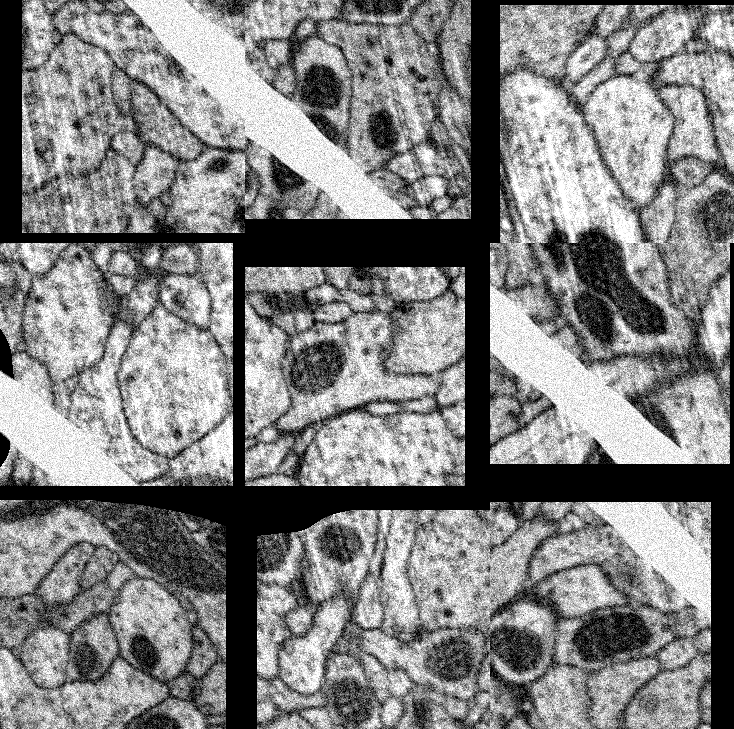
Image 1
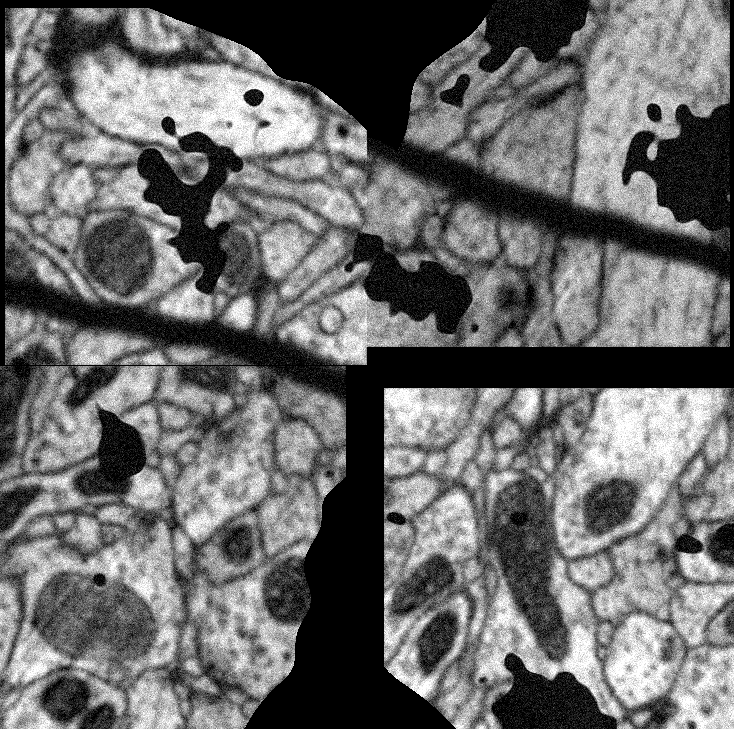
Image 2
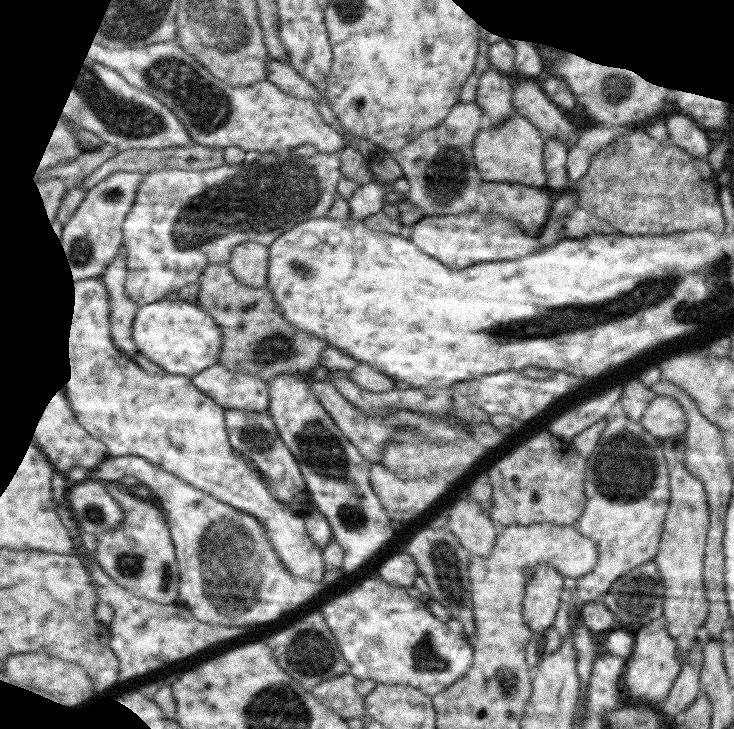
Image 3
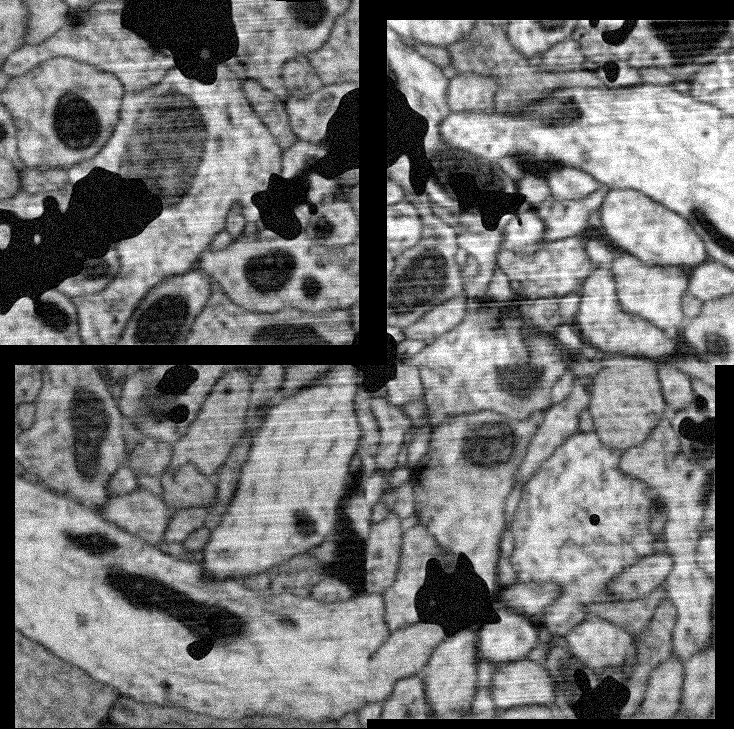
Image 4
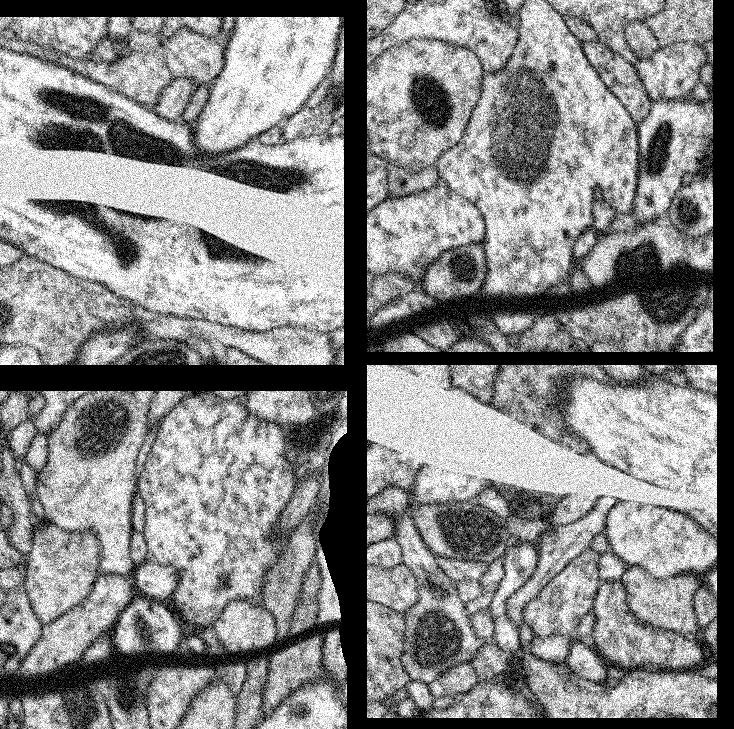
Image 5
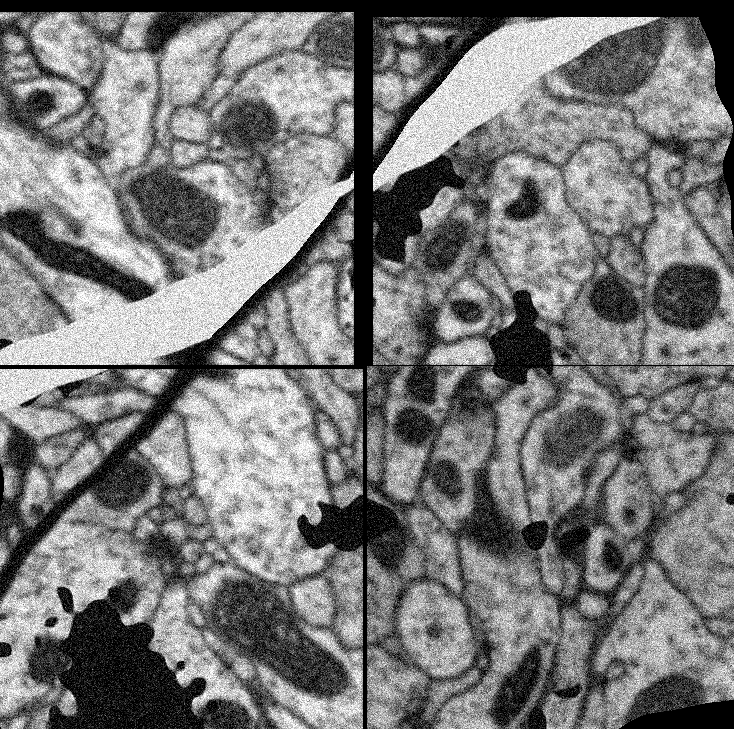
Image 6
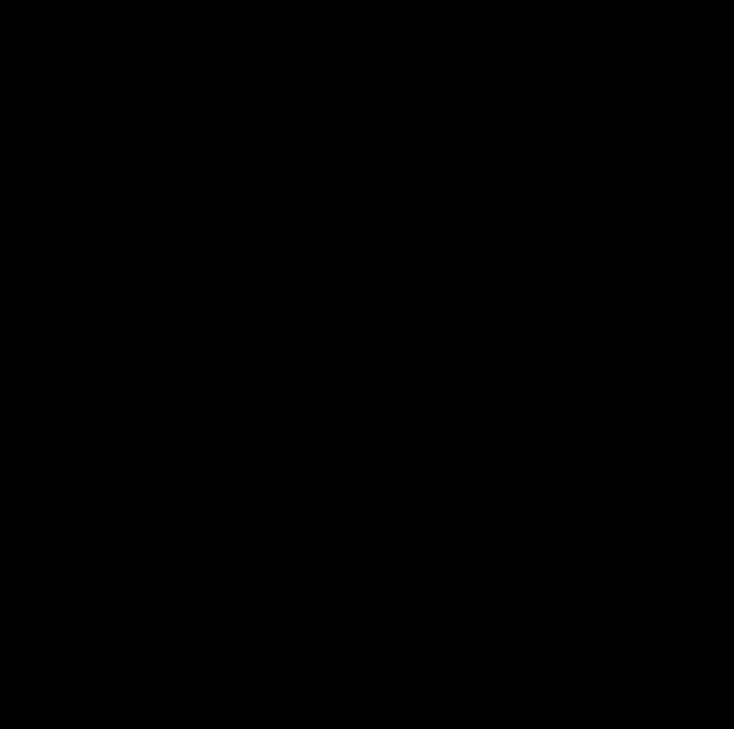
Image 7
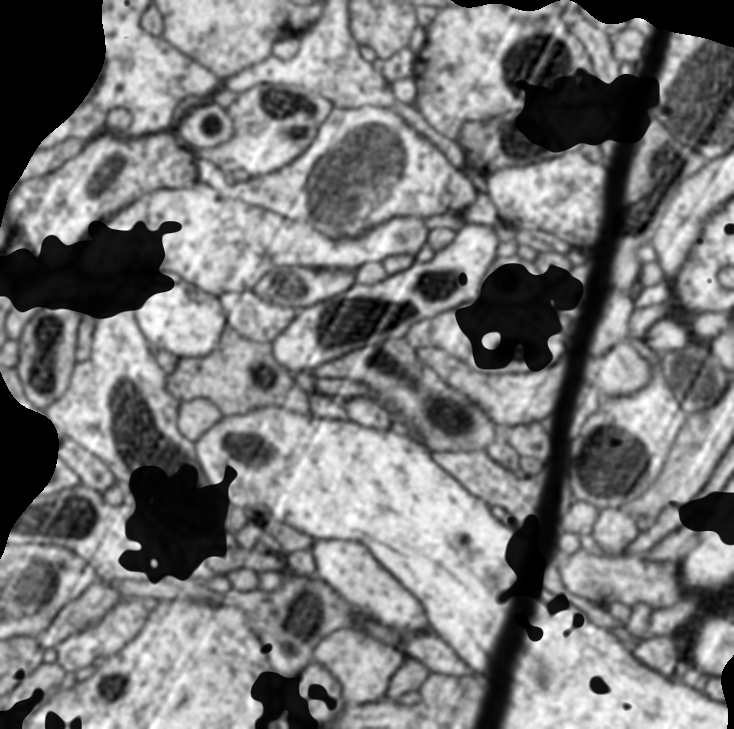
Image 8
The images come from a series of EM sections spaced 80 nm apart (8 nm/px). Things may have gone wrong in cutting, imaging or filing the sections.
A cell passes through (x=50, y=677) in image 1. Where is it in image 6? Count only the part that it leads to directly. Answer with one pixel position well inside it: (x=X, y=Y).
(x=522, y=625)

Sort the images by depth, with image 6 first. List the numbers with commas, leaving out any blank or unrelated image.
6, 3, 8, 2, 4, 5, 1

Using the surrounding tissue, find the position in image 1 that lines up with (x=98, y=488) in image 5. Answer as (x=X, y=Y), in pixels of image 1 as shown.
(x=366, y=370)

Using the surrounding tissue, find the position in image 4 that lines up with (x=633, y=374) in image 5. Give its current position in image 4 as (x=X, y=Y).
(x=643, y=91)

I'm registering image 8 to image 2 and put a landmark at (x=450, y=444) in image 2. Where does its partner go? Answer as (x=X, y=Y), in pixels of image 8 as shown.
(x=182, y=606)

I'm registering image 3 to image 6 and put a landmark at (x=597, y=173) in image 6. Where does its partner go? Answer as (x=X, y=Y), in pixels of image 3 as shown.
(x=410, y=726)

